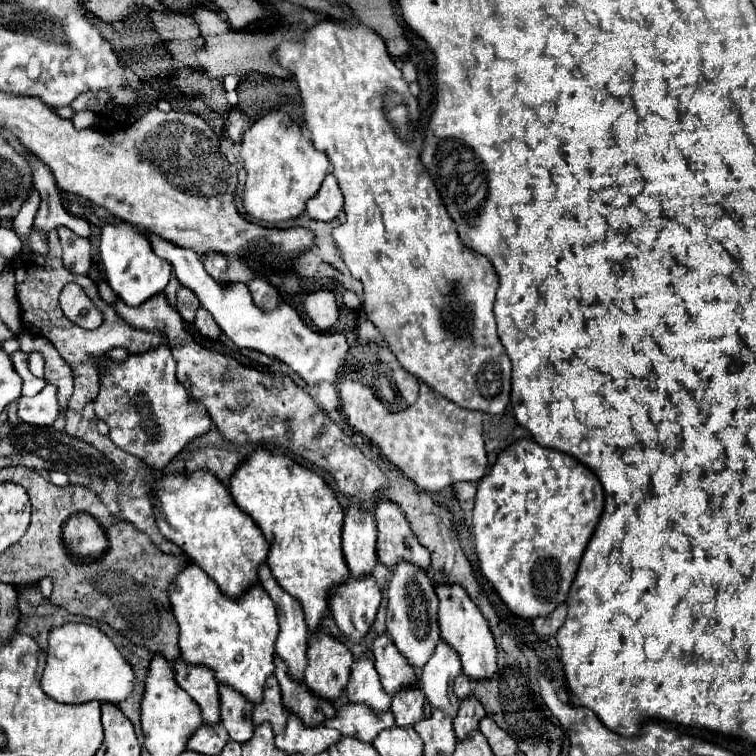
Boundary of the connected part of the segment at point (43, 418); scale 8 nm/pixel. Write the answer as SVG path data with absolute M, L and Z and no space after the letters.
M51 384L46 386L33 398L21 396L17 400L17 416L21 422L31 426L49 426L59 414L56 387Z

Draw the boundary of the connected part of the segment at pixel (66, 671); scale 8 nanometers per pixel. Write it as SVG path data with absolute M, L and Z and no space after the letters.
M65 624L49 632L47 666L41 678L41 688L53 700L65 704L83 704L91 700L117 704L131 694L133 678L133 668L97 626Z

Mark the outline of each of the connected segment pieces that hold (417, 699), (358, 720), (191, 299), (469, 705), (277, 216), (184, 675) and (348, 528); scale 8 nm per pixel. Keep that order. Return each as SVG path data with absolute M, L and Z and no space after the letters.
M417 682L417 690L401 690L401 694L393 696L391 710L399 726L411 726L417 720L427 718L431 714L431 706L429 702L425 702L425 694L421 694L419 682Z
M347 702L337 710L337 718L329 718L325 724L337 728L341 734L355 736L361 742L373 742L383 728L389 728L395 722L391 710L385 714L375 714L375 710L369 710L369 706L353 706L353 702Z
M179 288L177 292L177 310L185 322L193 322L195 312L199 308L197 296L189 288Z
M469 696L469 698L461 700L459 712L453 718L453 728L455 728L457 738L463 740L471 730L475 730L483 716L485 716L485 710L483 710L481 702L475 696Z
M271 110L243 134L241 158L247 170L247 182L241 194L243 206L249 216L265 222L301 216L305 212L305 202L317 194L329 172L327 156L315 150L301 128L281 110Z
M175 660L175 682L199 704L205 724L219 722L219 688L209 668Z
M349 506L345 512L343 522L343 556L349 566L351 576L365 576L373 572L373 566L377 564L377 528L375 528L375 516L361 506Z

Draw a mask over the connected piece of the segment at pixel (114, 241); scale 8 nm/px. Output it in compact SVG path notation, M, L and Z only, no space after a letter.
M125 222L107 224L101 232L101 264L105 270L105 278L115 294L129 306L139 306L147 298L163 292L171 278L171 264L159 258L143 232Z

